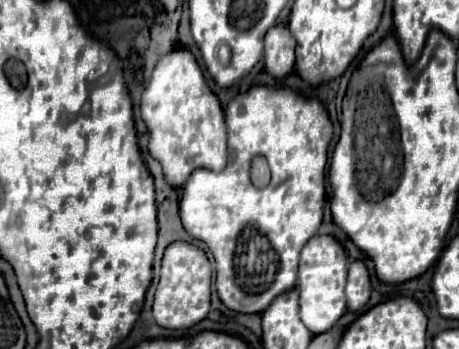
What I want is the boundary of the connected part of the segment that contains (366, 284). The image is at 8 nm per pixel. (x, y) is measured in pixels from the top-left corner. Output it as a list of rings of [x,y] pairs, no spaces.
[[[353,261],[347,275],[347,307],[349,311],[359,311],[371,295],[371,281],[363,261]]]

